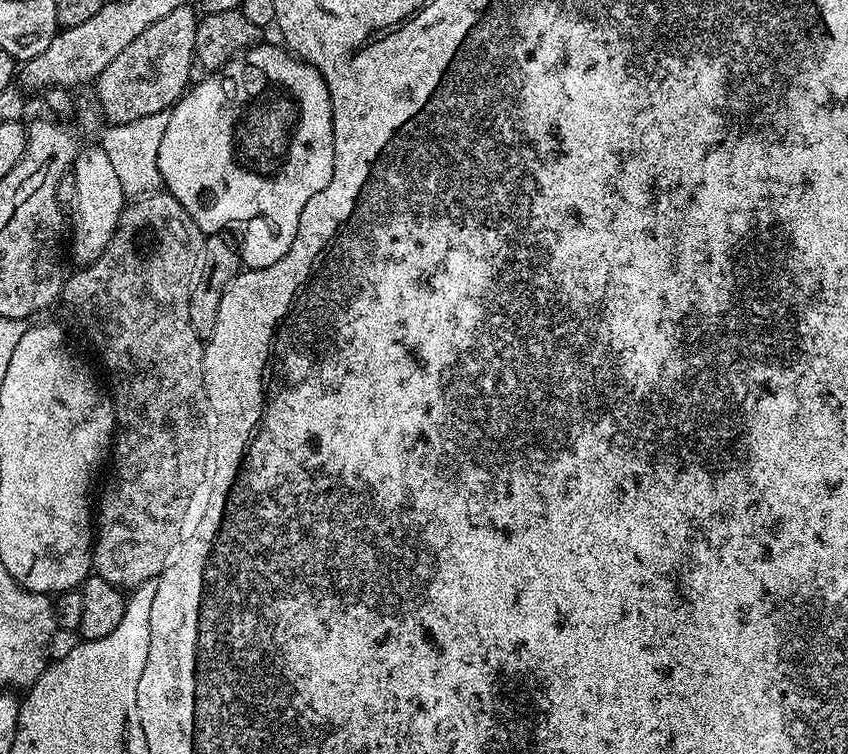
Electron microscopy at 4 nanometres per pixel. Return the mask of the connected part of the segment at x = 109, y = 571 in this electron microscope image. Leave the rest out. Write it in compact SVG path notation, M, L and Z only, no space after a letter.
M166 190L152 192L149 196L135 197L131 202L125 203L124 212L121 214L117 228L110 238L101 256L92 264L77 267L76 273L69 275L64 281L62 293L62 304L68 307L68 312L80 323L82 331L88 335L88 340L100 351L100 360L108 371L108 380L112 383L110 395L112 403L116 405L116 431L114 433L114 447L110 452L110 464L112 460L112 477L104 488L100 500L98 496L98 507L94 512L95 528L94 543L92 546L92 572L97 576L106 578L114 587L121 590L137 588L142 582L155 580L160 573L168 567L173 559L174 553L186 540L193 539L197 535L196 527L204 520L204 511L209 511L208 490L210 473L208 474L208 455L213 455L212 438L209 435L205 417L201 415L206 405L206 394L204 393L204 346L205 341L190 326L190 302L193 286L196 284L196 276L200 272L201 259L203 257L205 233L186 214L182 202L174 198Z

